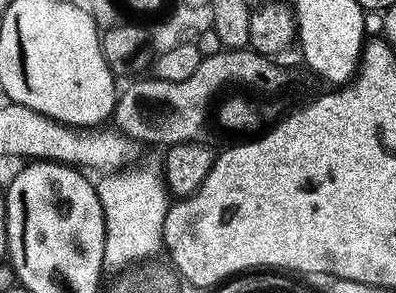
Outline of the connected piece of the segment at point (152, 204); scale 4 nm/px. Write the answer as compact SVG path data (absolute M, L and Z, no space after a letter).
M153 163L143 165L140 169L125 167L107 174L101 181L98 180L97 194L104 217L104 266L109 270L119 269L135 261L141 261L164 246L163 223L166 222L166 213L169 210L171 199L167 190L162 168Z

